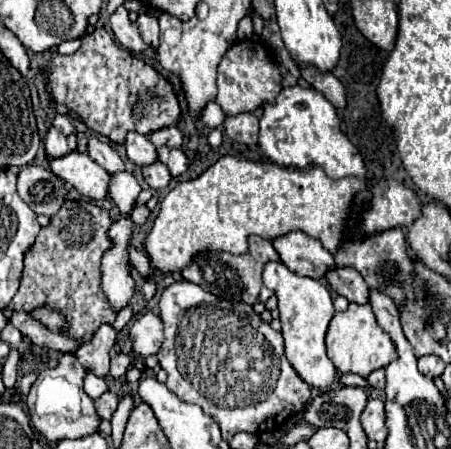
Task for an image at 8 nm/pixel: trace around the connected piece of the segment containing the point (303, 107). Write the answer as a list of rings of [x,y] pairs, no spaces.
[[[295,84],[291,88],[283,88],[275,102],[263,104],[263,116],[259,120],[259,148],[279,166],[295,166],[303,170],[315,164],[331,178],[365,178],[367,174],[357,148],[339,130],[335,106],[311,86],[303,88],[301,84]]]

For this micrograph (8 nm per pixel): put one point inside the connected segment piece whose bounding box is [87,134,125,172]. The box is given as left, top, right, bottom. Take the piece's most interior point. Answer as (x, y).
(101, 152)

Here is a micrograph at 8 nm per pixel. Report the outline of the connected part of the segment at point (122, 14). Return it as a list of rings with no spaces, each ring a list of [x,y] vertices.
[[[119,6],[115,10],[115,14],[111,14],[111,28],[113,28],[113,34],[115,38],[121,42],[121,46],[125,46],[127,50],[131,50],[133,54],[141,54],[141,56],[147,56],[147,58],[155,58],[155,48],[147,46],[141,36],[139,36],[139,30],[137,26],[129,20],[129,12],[125,6]]]

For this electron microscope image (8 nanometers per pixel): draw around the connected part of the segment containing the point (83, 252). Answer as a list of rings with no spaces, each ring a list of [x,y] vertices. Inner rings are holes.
[[[67,200],[61,210],[51,216],[51,224],[41,228],[33,248],[25,254],[21,286],[9,306],[23,312],[31,312],[41,304],[63,310],[69,320],[67,336],[81,342],[89,342],[101,324],[113,324],[115,312],[109,308],[109,302],[101,290],[99,270],[101,256],[109,248],[107,230],[111,222],[113,220],[105,208],[85,200]]]

